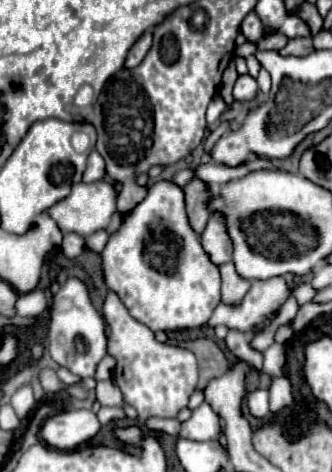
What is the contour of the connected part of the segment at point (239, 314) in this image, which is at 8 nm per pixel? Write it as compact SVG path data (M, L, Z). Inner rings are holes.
M283 277L255 281L239 307L227 307L225 303L219 303L207 325L227 325L229 329L237 329L241 333L267 329L287 297L289 291Z

